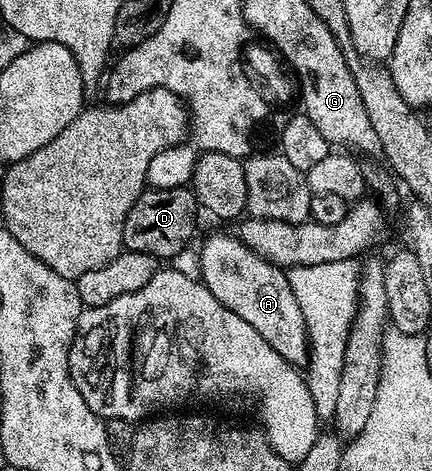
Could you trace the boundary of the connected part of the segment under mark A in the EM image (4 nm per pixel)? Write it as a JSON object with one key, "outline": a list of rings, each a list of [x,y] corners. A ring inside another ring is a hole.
{"outline":[[[239,235],[212,236],[200,248],[199,279],[222,302],[224,308],[234,310],[238,318],[243,318],[286,358],[286,362],[297,366],[307,365],[309,359],[308,327],[302,318],[302,306],[290,290],[290,282],[285,269],[269,260],[263,260],[248,249]]]}

